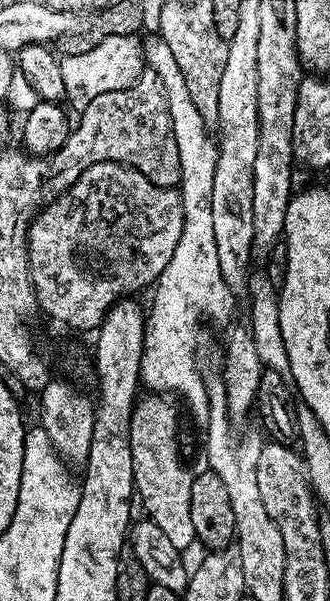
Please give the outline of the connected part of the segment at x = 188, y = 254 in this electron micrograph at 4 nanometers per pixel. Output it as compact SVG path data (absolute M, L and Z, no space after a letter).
M134 34L109 36L89 52L64 57L60 61L60 68L62 79L65 80L66 101L71 101L70 109L75 109L75 112L83 111L105 92L133 85L144 73L143 56L166 93L170 123L173 124L174 140L178 144L183 224L177 246L151 290L151 310L149 306L148 318L144 321L140 381L145 388L149 387L153 389L150 391L159 394L175 392L187 396L193 409L205 412L208 408L206 381L197 368L199 321L203 315L219 324L227 321L233 312L234 294L221 272L216 236L213 235L211 200L218 145L212 137L209 138L205 128L207 120L189 97L189 88L182 79L181 68L177 66L169 44L158 34L149 34L144 38L142 50L138 42L140 39Z

